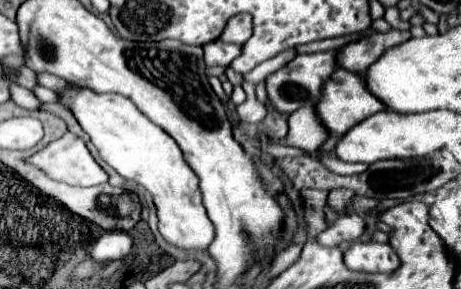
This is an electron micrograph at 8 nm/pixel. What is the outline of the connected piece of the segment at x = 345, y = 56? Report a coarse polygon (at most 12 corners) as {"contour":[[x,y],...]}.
{"contour":[[409,31],[347,43],[337,51],[337,65],[365,73],[385,49],[411,39]]}

